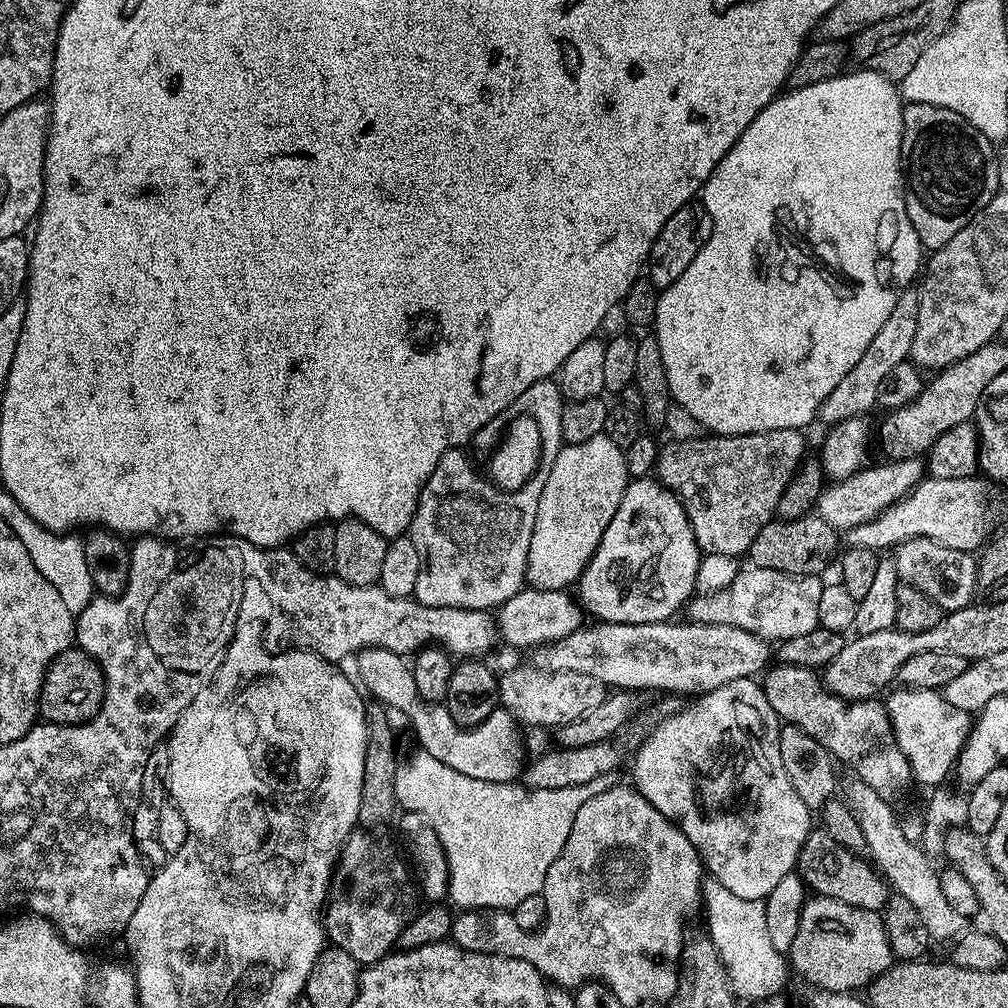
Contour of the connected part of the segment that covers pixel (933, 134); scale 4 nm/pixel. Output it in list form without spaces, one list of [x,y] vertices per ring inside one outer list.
[[[908,104],[904,109],[904,133],[902,134],[903,163],[906,165],[906,191],[904,201],[910,214],[910,222],[920,239],[921,249],[929,253],[938,251],[958,230],[962,230],[1001,191],[1000,164],[996,161],[993,141],[986,138],[966,118],[946,110],[942,106]]]

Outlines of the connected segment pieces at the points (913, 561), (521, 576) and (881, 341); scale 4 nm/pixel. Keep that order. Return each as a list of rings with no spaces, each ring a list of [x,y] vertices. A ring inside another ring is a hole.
[[[914,537],[894,548],[890,558],[896,567],[896,578],[926,594],[944,614],[969,608],[977,599],[976,584],[981,583],[978,560],[971,551],[960,552],[930,537]]]
[[[549,378],[534,382],[534,386],[530,386],[530,390],[523,392],[506,410],[502,410],[502,414],[498,414],[493,420],[486,422],[486,426],[482,426],[482,430],[478,430],[478,434],[474,434],[464,447],[450,448],[448,453],[440,459],[434,474],[430,474],[430,478],[422,490],[410,529],[412,541],[414,546],[418,546],[418,554],[420,555],[418,586],[414,593],[415,599],[419,600],[420,603],[435,608],[454,606],[455,608],[496,610],[501,604],[514,598],[514,594],[518,594],[525,587],[530,534],[534,530],[534,518],[538,514],[542,486],[546,486],[546,478],[550,478],[550,466],[554,466],[554,458],[562,447],[560,431],[562,430],[562,410],[565,403],[564,397],[560,394],[560,385],[555,379]]]
[[[900,310],[892,315],[886,326],[882,326],[882,330],[876,335],[874,342],[870,342],[858,366],[854,366],[854,370],[850,370],[850,374],[842,378],[842,382],[834,388],[830,398],[822,405],[818,413],[819,423],[824,423],[824,426],[840,424],[843,420],[850,420],[855,416],[863,417],[868,414],[864,412],[870,411],[872,407],[876,408],[883,380],[896,366],[911,357],[915,329],[916,317],[911,311]]]

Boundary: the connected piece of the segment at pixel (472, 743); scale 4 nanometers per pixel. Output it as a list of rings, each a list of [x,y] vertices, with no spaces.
[[[363,648],[358,653],[359,660],[360,676],[364,679],[366,692],[368,687],[367,695],[372,695],[371,699],[385,709],[408,716],[416,731],[416,740],[420,743],[419,751],[430,754],[430,758],[438,758],[442,766],[450,766],[450,770],[458,770],[458,774],[466,774],[466,778],[485,780],[492,785],[511,785],[520,780],[520,767],[524,764],[524,744],[520,741],[522,728],[507,708],[497,706],[484,724],[461,728],[443,703],[429,704],[420,698],[414,674],[405,657],[385,648]]]

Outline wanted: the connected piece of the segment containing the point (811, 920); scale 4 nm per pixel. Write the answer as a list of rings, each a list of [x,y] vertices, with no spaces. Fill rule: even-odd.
[[[813,895],[805,899],[798,918],[798,934],[790,964],[811,987],[832,992],[855,993],[855,988],[867,989],[873,980],[892,967],[894,957],[886,936],[880,912],[846,906],[834,898]]]

